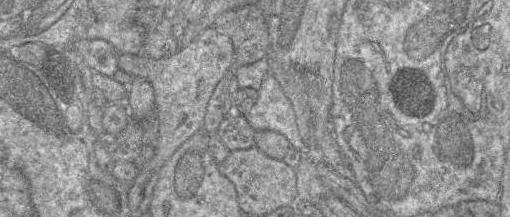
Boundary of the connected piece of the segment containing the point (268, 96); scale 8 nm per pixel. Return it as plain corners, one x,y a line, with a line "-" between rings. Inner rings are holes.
271,73
263,78
258,98
252,109
244,116
255,131
278,132
302,155
314,156
314,161
320,162
317,150
310,150
302,140
291,101

